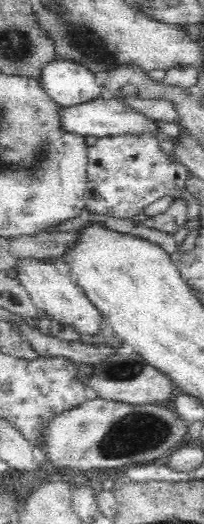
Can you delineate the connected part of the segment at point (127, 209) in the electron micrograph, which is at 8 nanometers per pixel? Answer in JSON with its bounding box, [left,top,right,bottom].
[84,136,187,219]

